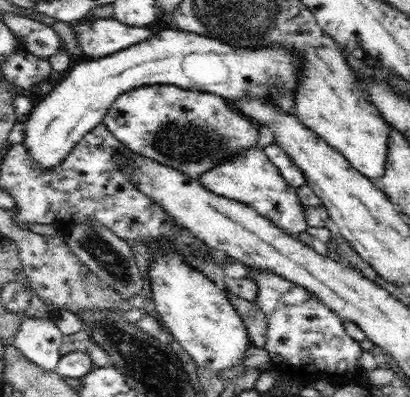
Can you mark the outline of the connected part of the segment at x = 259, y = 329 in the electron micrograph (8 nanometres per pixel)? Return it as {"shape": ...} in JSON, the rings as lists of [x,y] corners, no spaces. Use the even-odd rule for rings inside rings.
{"shape":[[[227,290],[226,294],[248,330],[251,345],[261,349],[264,348],[268,333],[267,319],[264,312],[257,307],[254,300],[252,302],[244,300],[241,296],[236,296],[236,294]]]}

